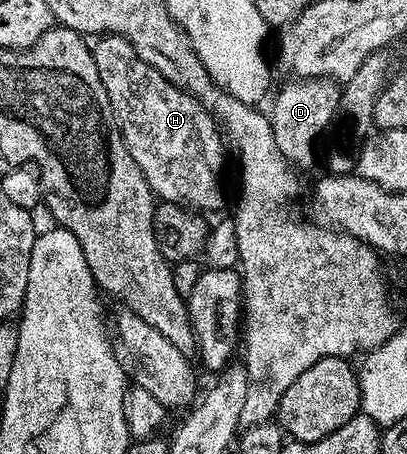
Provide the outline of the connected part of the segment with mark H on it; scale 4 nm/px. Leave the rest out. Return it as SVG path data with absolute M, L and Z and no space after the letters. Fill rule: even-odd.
M105 35L96 38L93 50L97 73L101 73L101 85L105 85L105 93L109 97L109 105L125 141L125 149L129 149L133 161L137 161L139 171L151 187L156 200L178 203L184 209L194 209L199 213L221 210L223 191L219 188L219 178L223 175L223 162L229 159L229 155L215 116L188 91L173 85L153 65L137 57L133 45L121 36Z

